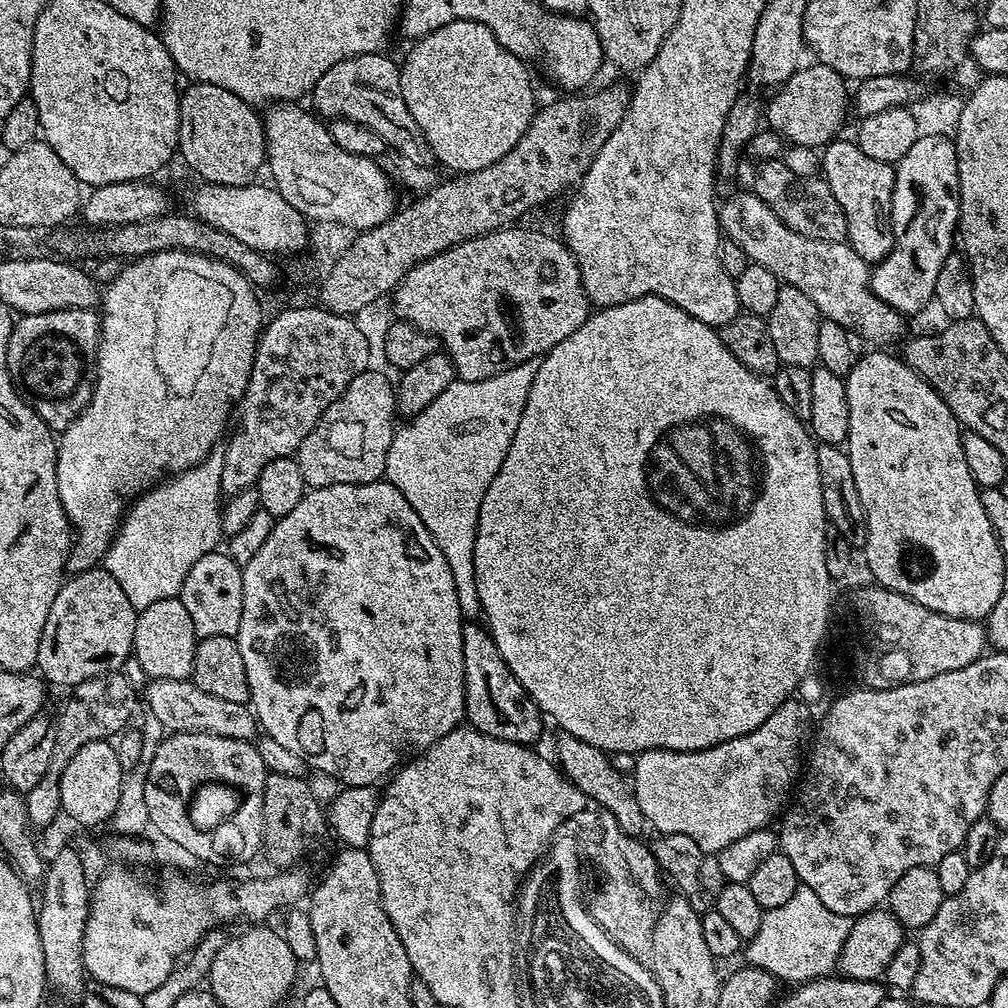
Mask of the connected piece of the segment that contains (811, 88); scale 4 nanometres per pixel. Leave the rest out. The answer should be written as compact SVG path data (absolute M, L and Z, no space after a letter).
M812 62L812 65L807 66L801 66L790 79L771 93L772 101L769 104L767 101L766 104L766 124L789 145L797 144L817 149L824 147L841 133L839 130L846 120L847 112L850 112L850 88L847 88L849 85L845 77L840 76L833 67L819 62Z

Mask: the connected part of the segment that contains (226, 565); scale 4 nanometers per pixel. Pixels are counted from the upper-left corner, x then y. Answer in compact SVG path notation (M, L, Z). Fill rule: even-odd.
M227 551L207 552L194 566L190 566L190 574L186 574L186 582L182 586L180 601L190 614L190 622L194 622L194 630L201 640L211 636L236 637L238 626L242 622L242 568L228 557Z

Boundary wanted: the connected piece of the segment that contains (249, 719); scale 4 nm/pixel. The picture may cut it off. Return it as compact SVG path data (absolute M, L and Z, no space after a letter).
M152 680L148 688L148 708L152 716L168 728L169 733L174 732L209 732L222 738L238 738L239 740L255 741L258 736L258 721L248 704L238 702L222 702L222 698L214 698L214 694L206 694L206 690L198 690L198 686L187 680Z

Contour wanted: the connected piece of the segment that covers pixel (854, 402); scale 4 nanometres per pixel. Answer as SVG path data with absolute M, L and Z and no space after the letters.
M888 350L874 351L878 352L868 352L865 356L863 353L846 377L846 398L850 402L850 430L846 451L850 458L850 467L854 469L854 486L858 486L858 498L862 498L862 506L866 510L868 537L862 549L864 560L876 579L873 581L879 587L908 596L914 602L926 606L931 612L946 614L950 618L983 621L990 614L990 610L994 610L994 602L998 602L998 598L1006 591L1006 553L998 546L994 526L990 526L990 518L986 518L986 510L982 510L982 489L974 482L974 474L970 474L970 466L966 466L966 458L962 455L962 425L950 410L950 406L946 406L940 393L931 388L910 365L905 364L899 355L891 356Z

